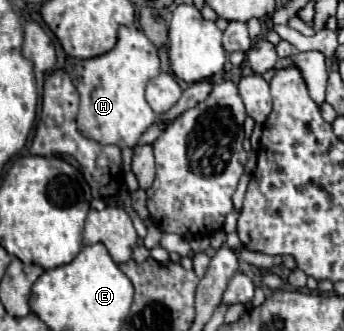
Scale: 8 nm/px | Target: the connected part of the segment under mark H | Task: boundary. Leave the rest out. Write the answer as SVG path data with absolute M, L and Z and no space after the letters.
M121 26L119 28L119 40L111 52L95 56L95 58L87 58L87 60L67 58L65 72L69 74L69 78L73 80L77 92L79 92L81 108L77 114L77 128L85 138L89 138L89 140L119 138L121 148L123 146L135 146L137 140L141 138L141 134L155 122L157 116L149 108L149 104L145 102L145 86L147 86L149 78L159 74L159 56L157 56L157 48L151 44L151 40L141 30Z

